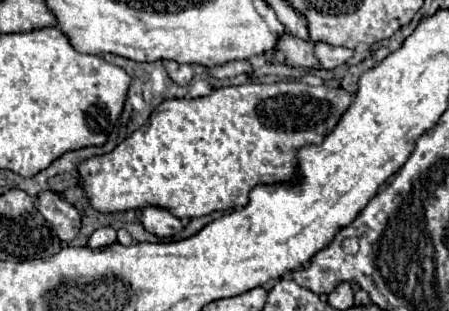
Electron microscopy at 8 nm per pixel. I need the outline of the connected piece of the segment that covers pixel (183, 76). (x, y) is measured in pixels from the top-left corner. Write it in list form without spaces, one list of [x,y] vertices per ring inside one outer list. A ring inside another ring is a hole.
[[[167,61],[167,71],[169,71],[169,77],[171,77],[177,85],[189,85],[191,79],[195,77],[195,71],[193,71],[191,65],[177,63],[177,61]]]

